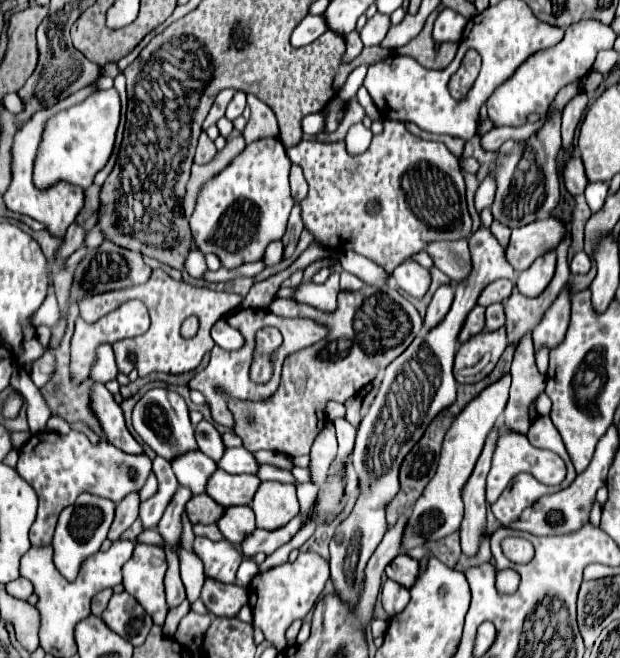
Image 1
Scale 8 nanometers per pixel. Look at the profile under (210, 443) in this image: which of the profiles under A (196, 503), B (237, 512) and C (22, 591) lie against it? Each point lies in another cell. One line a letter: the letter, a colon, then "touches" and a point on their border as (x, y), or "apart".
A: apart
B: apart
C: apart

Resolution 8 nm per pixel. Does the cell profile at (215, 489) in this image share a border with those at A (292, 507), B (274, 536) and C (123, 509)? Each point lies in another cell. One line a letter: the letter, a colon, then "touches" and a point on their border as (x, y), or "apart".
A: touches (255, 493)
B: apart
C: apart

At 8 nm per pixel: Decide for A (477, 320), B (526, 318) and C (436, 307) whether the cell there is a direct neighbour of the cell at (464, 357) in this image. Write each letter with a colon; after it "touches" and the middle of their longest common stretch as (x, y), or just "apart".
A: touches (472, 336)
B: touches (506, 335)
C: apart

